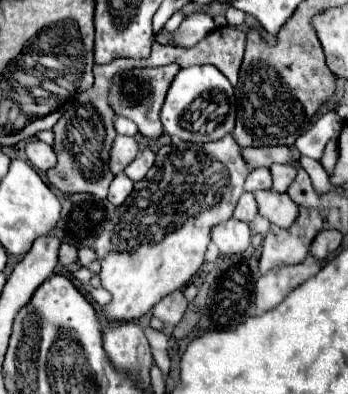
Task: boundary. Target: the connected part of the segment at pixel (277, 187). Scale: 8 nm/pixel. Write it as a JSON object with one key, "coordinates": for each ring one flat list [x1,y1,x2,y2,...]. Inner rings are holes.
{"coordinates":[[273,164,271,166,271,176,273,176,273,190,275,192,285,192,287,186,295,180,295,166,291,164]]}

